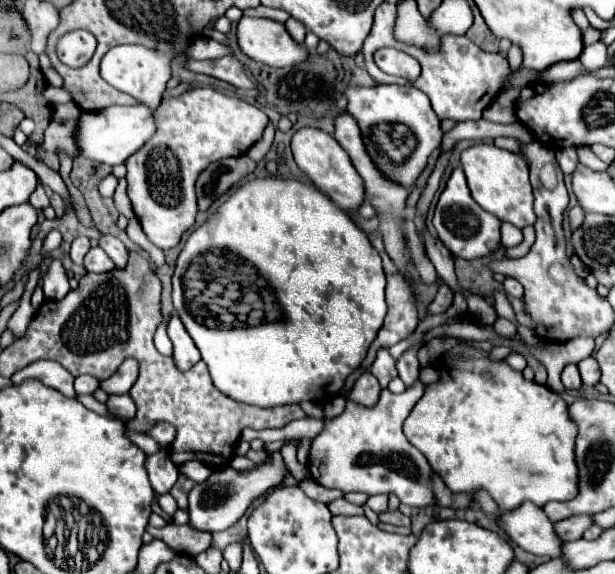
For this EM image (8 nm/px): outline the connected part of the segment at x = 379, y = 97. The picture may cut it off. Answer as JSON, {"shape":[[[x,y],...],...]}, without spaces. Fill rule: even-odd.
{"shape":[[[376,84],[372,88],[364,88],[364,86],[348,86],[344,90],[344,96],[348,100],[348,112],[358,120],[362,136],[364,136],[364,144],[370,152],[370,156],[374,158],[374,162],[380,166],[380,170],[390,176],[392,180],[398,180],[400,184],[412,186],[416,184],[418,176],[422,174],[422,170],[428,164],[430,154],[440,148],[442,138],[444,138],[444,130],[440,128],[440,118],[434,114],[430,100],[424,92],[420,92],[418,88],[414,88],[412,84],[406,86],[386,86],[386,84]],[[380,122],[386,124],[406,124],[414,136],[416,136],[416,148],[410,152],[410,156],[404,158],[404,162],[394,162],[390,158],[386,158],[386,154],[380,150],[380,146],[374,142],[374,126],[378,126]]]}

